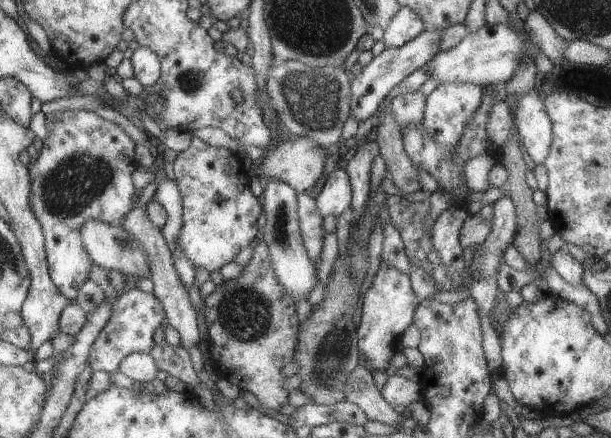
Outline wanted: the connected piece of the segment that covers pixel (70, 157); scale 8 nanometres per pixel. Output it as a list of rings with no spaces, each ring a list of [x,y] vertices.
[[[57,111],[47,115],[46,124],[49,137],[43,140],[37,160],[27,166],[32,183],[29,205],[45,236],[45,255],[51,279],[56,288],[74,302],[78,290],[89,280],[88,274],[94,264],[81,237],[84,223],[94,219],[120,225],[137,203],[135,182],[132,181],[132,172],[139,167],[135,157],[136,144],[122,127],[92,111]]]

